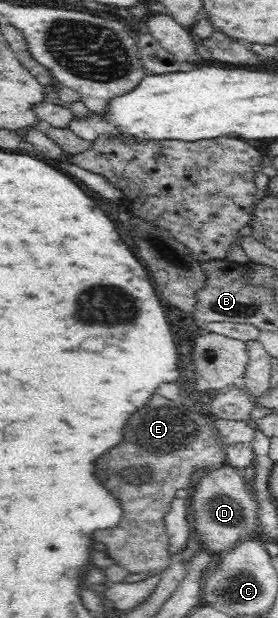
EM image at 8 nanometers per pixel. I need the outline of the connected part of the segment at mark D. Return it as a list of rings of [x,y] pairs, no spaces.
[[[223,464],[211,468],[190,489],[189,502],[193,508],[192,532],[198,535],[201,549],[217,557],[254,532],[260,531],[256,500],[251,496],[245,477],[239,470]]]

